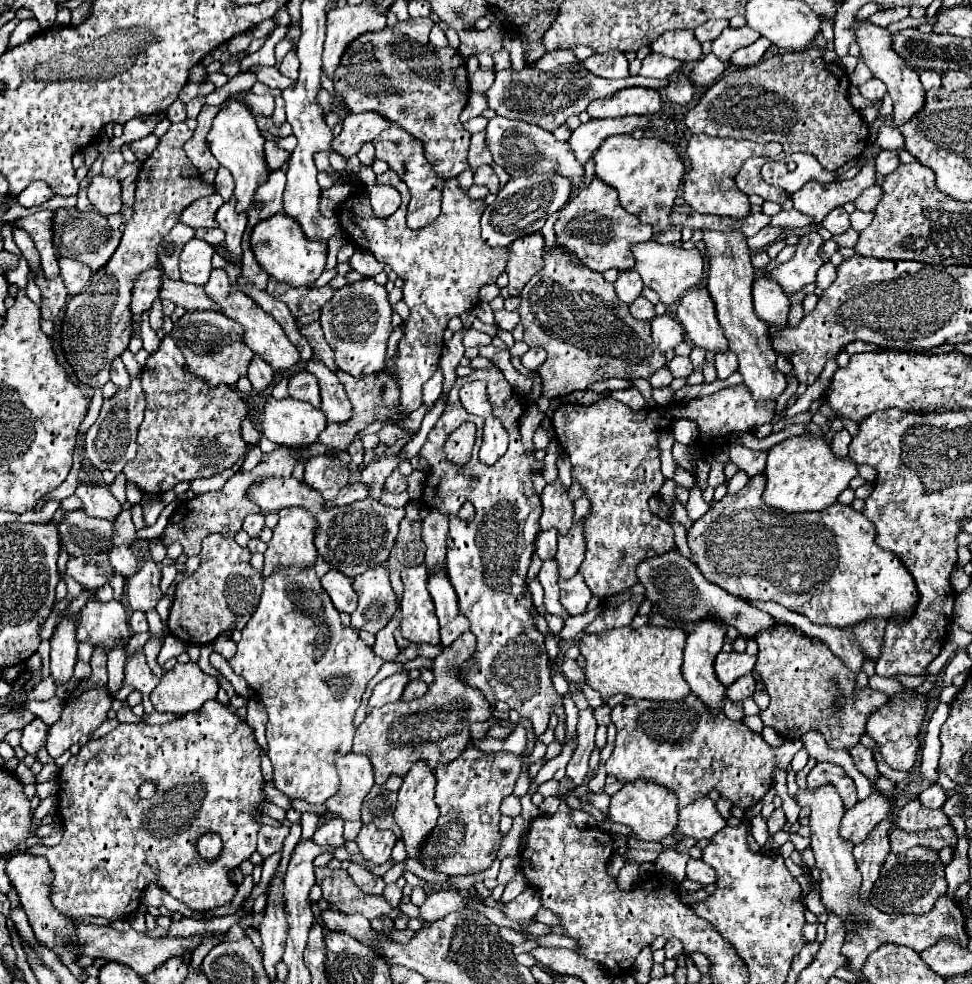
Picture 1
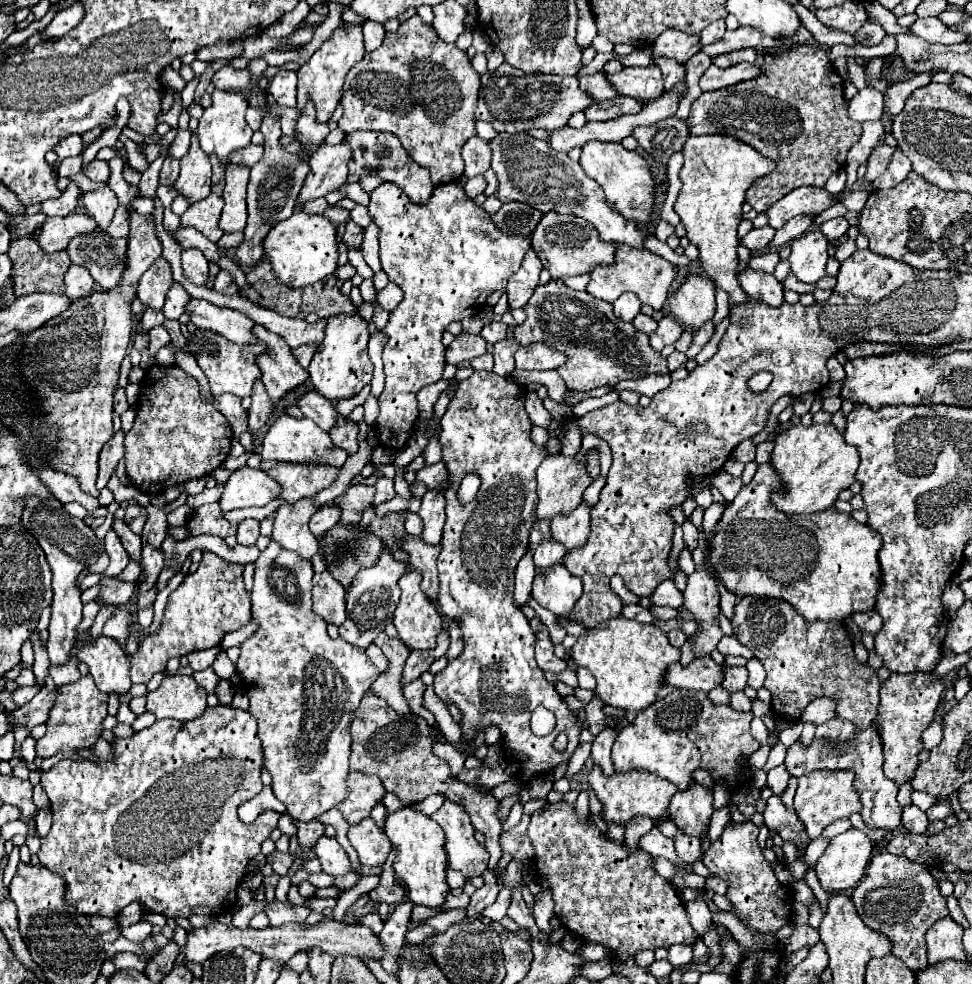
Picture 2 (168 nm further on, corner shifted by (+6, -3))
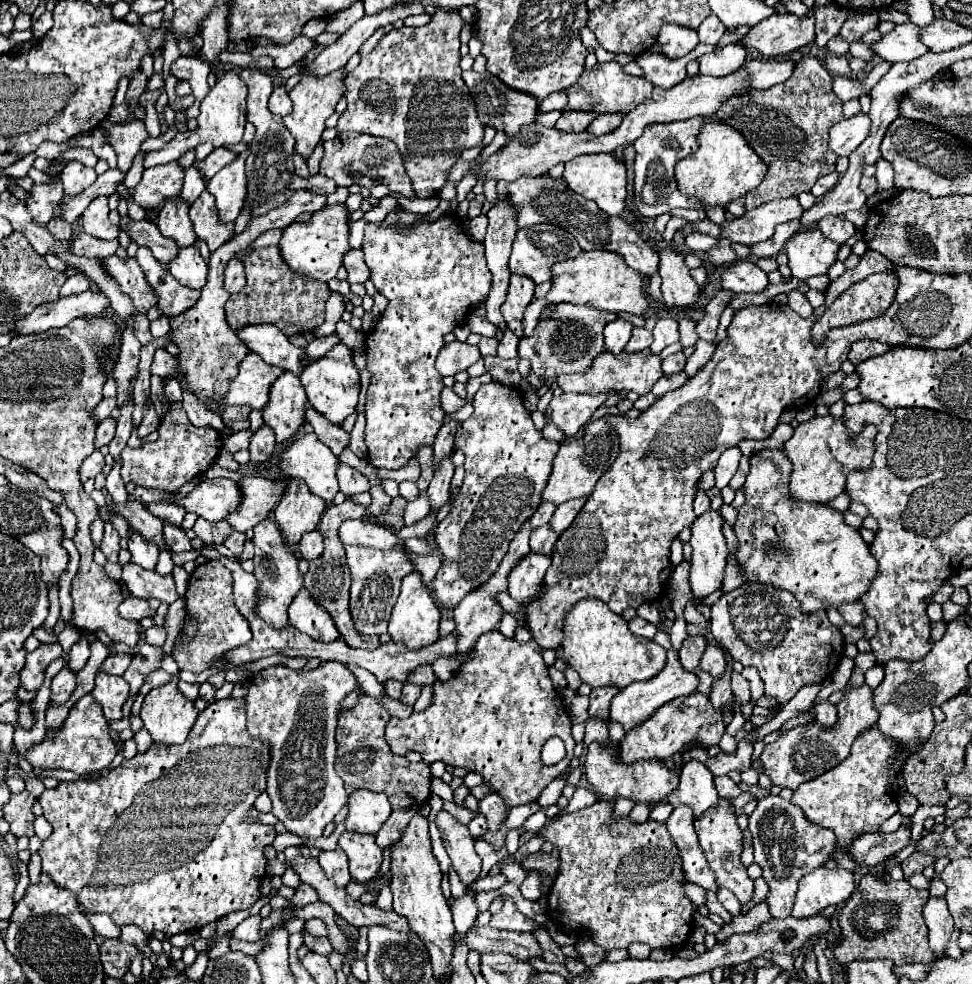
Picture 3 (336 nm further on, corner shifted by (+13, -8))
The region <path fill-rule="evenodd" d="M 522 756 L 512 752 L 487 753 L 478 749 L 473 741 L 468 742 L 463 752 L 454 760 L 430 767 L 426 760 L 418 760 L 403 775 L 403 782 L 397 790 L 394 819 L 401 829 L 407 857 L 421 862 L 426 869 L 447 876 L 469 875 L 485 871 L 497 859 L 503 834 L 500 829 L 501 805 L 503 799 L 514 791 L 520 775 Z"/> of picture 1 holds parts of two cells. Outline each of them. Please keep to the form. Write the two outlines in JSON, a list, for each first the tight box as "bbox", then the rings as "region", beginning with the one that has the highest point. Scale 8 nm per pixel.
[{"bbox":[419,741,521,876],"region":[[[473,741],[454,760],[435,766],[435,794],[440,813],[437,825],[419,849],[421,865],[447,876],[465,876],[488,869],[497,859],[502,843],[502,801],[514,791],[521,766],[521,755],[507,751],[488,754]]]},{"bbox":[394,760,440,860],"region":[[[418,760],[412,768],[403,775],[403,782],[397,790],[394,819],[401,829],[402,838],[406,846],[407,857],[419,860],[419,849],[427,834],[437,825],[440,810],[435,794],[435,773],[433,768],[426,764],[426,760]]]}]

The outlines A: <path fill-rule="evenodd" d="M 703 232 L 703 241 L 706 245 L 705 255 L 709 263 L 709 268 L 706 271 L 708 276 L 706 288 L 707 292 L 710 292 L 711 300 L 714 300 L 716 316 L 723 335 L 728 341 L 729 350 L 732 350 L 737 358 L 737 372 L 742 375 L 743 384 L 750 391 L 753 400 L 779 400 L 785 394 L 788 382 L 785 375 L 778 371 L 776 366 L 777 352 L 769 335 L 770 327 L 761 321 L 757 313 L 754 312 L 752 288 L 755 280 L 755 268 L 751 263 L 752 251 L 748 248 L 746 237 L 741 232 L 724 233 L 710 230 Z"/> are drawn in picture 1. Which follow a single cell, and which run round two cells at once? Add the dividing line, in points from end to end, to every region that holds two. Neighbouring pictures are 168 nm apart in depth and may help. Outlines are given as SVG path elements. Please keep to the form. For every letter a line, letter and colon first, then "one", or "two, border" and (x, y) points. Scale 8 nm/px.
A: one

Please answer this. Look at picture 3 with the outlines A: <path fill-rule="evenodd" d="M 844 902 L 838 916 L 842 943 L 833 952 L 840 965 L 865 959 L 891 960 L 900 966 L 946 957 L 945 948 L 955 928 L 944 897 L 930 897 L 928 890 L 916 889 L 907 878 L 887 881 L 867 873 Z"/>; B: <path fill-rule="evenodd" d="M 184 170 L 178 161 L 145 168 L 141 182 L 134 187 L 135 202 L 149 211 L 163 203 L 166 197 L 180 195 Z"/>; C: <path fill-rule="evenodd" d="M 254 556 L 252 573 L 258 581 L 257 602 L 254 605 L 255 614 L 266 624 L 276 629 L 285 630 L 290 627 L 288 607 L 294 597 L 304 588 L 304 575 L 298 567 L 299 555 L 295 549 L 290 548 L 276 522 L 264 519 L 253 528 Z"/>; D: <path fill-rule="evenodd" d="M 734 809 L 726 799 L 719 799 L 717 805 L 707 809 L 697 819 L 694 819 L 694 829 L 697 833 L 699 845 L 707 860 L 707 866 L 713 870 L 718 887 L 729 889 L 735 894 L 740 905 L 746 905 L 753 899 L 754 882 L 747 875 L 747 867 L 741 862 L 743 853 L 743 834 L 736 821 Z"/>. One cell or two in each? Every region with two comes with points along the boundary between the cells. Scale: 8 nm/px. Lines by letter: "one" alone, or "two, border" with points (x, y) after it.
A: two, border (930, 897), (922, 907), (922, 914), (927, 928), (927, 946), (936, 958)
B: one
C: one
D: one

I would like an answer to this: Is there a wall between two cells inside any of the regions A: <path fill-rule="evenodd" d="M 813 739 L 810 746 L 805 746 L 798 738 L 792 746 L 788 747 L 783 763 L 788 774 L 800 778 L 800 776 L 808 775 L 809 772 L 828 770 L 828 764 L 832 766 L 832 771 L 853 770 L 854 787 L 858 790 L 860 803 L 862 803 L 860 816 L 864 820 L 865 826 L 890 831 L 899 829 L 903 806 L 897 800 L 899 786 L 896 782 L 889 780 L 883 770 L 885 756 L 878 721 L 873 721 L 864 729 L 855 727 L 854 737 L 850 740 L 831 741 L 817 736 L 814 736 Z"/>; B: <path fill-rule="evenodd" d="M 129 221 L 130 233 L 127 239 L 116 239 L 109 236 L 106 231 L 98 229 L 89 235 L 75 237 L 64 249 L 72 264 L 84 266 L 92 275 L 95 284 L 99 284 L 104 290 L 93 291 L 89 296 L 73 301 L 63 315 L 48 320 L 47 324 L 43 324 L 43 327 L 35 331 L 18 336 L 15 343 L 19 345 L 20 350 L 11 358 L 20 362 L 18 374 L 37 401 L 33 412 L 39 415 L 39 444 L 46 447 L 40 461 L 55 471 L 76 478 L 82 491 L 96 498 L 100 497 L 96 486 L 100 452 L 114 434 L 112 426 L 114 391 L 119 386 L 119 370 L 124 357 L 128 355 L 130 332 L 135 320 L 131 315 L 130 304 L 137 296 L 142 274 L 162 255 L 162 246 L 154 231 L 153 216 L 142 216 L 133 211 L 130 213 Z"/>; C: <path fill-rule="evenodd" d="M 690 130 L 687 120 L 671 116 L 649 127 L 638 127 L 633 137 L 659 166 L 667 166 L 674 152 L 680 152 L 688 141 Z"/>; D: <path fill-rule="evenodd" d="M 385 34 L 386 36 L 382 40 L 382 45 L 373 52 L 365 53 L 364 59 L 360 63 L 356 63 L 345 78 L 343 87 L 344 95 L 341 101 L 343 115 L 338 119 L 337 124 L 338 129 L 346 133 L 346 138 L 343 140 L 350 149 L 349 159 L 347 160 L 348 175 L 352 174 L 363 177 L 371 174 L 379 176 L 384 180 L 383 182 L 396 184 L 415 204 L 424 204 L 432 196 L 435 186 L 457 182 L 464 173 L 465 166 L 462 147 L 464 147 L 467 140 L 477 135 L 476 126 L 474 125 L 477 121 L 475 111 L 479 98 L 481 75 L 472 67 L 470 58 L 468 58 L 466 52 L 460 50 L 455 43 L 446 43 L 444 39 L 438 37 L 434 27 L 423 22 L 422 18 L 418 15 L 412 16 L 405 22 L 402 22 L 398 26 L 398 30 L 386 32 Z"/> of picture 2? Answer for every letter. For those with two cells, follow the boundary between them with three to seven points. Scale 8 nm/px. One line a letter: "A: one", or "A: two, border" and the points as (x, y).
A: one
B: two, border (127, 238), (126, 263), (122, 278), (117, 286), (104, 289)
C: one
D: two, border (346, 134), (360, 129), (393, 133), (405, 151), (428, 171), (429, 180), (434, 186)

